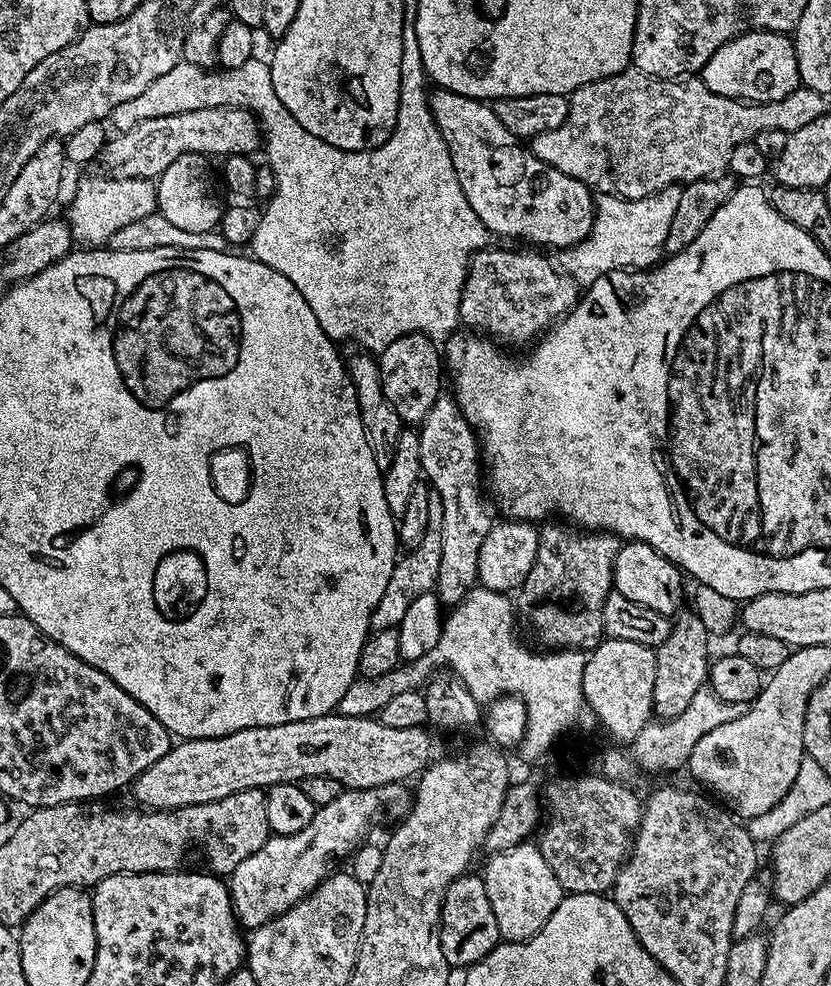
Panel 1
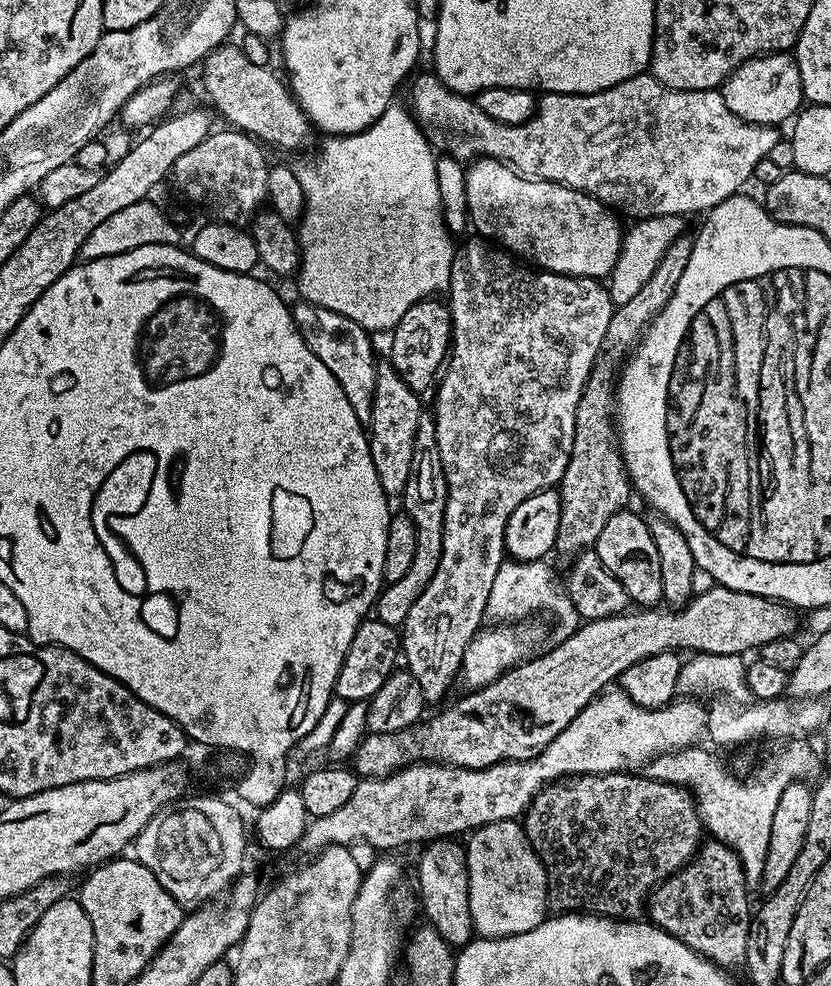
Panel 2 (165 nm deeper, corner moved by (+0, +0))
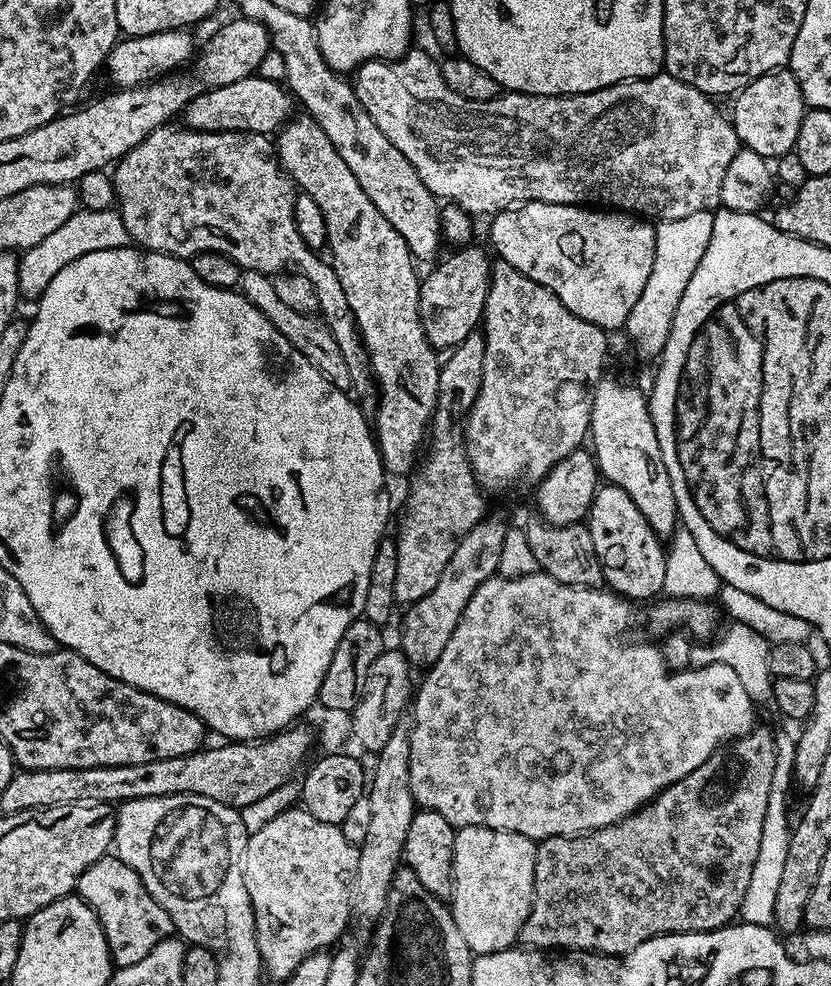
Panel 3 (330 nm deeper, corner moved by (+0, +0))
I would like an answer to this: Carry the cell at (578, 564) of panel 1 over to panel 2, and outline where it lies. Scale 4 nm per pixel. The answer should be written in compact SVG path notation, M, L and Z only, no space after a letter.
M688 234L675 240L670 250L666 250L654 274L642 286L642 290L638 290L638 294L634 294L630 302L619 305L612 313L610 326L606 326L606 338L602 338L600 353L596 356L576 411L570 462L566 462L566 474L562 474L558 485L560 517L555 551L568 556L567 558L591 549L598 534L602 534L606 522L610 522L610 518L614 518L614 514L627 505L624 503L627 502L628 495L633 495L634 489L628 479L628 472L624 469L624 455L620 453L618 424L614 419L616 385L628 357L635 352L644 332L652 325L652 319L664 309L670 298L674 298L674 290L678 290L678 282L686 270L686 262L690 262L692 241L693 237Z

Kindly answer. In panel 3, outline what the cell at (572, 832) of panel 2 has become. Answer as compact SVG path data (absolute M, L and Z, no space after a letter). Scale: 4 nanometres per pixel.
M753 727L751 732L737 740L727 741L717 748L714 755L706 758L706 762L702 762L698 770L686 774L686 778L659 792L650 803L643 804L634 814L605 828L583 832L580 836L555 836L539 841L534 862L532 909L520 931L519 943L529 950L567 950L595 952L602 956L625 956L627 952L634 950L634 946L642 946L642 942L655 936L675 932L712 932L733 923L739 917L742 897L746 894L746 886L750 886L750 870L754 870L758 846L762 844L762 826L766 820L766 806L770 802L770 790L776 769L776 736L770 729L760 727Z

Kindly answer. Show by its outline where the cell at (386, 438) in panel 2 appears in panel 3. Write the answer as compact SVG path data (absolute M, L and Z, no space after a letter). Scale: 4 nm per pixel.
M165 126L154 130L134 150L130 150L121 160L114 165L114 183L116 185L116 198L118 201L118 211L122 222L126 222L126 230L129 237L141 249L149 252L164 252L167 256L179 256L181 258L191 258L198 252L220 252L226 258L230 258L240 269L249 268L258 270L265 274L279 274L285 270L291 270L299 275L305 276L310 282L314 282L314 294L318 294L320 303L319 315L325 324L328 325L330 334L334 334L334 342L338 342L338 350L342 350L342 358L346 358L346 370L350 370L350 382L352 383L350 392L358 401L365 416L372 418L376 414L378 403L378 389L376 380L372 376L372 368L368 365L368 355L364 349L364 340L360 337L358 326L354 322L354 310L350 310L350 302L346 302L346 294L342 291L342 282L338 282L336 269L332 267L327 259L319 260L317 253L302 242L302 234L298 234L296 223L294 222L294 202L298 192L292 183L292 177L287 175L280 167L280 161L276 154L273 141L267 135L252 132L195 132L187 126L172 128Z

